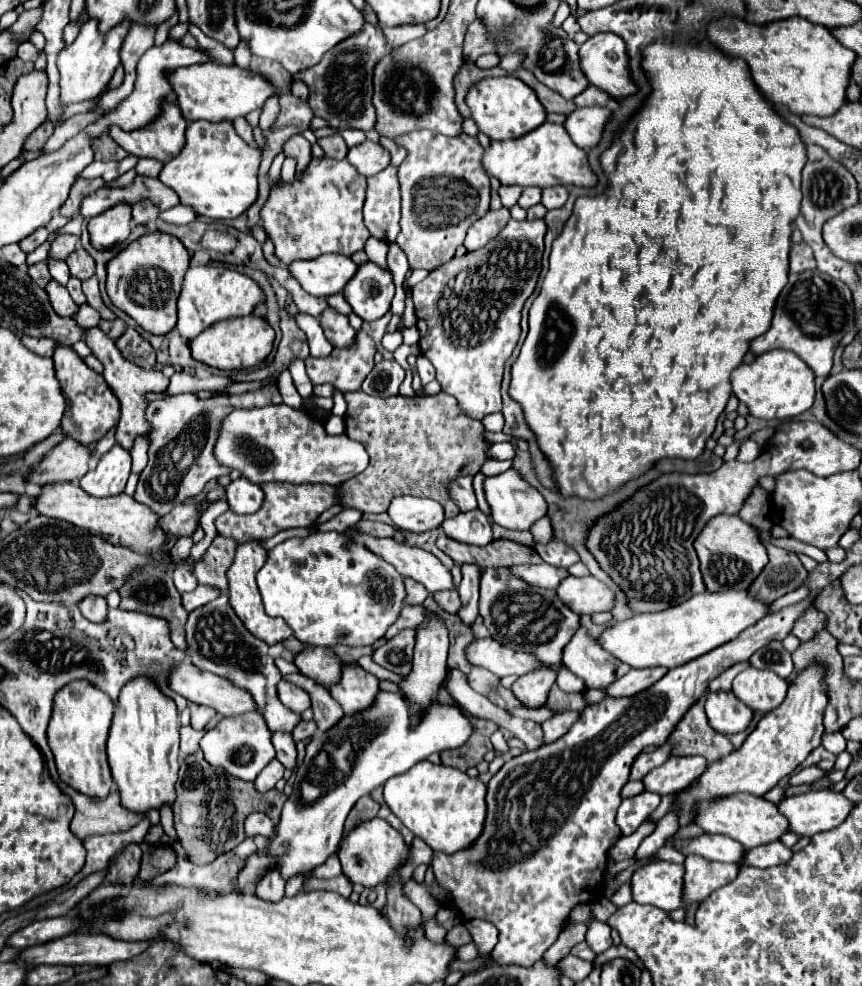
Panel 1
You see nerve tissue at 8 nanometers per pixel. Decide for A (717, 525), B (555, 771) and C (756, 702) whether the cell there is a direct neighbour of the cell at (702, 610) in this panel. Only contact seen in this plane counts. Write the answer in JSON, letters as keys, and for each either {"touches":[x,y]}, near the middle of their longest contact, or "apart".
{"A":{"touches":[727,590]},"B":{"touches":[720,645]},"C":"apart"}

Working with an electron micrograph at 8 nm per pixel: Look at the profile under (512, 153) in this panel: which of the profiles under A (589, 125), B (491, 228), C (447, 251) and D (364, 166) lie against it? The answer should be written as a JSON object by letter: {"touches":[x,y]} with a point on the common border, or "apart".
{"A":{"touches":[572,140]},"B":"apart","C":{"touches":[482,165]},"D":"apart"}

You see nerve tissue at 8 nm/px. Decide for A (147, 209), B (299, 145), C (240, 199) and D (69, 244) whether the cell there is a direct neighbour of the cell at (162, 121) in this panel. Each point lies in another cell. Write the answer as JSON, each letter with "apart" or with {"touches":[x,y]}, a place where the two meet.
{"A":"apart","B":"apart","C":{"touches":[182,147]},"D":"apart"}

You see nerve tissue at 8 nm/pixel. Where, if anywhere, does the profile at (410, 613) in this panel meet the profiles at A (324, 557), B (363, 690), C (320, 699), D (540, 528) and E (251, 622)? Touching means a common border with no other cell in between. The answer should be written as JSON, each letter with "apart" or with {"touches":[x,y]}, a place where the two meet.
{"A":{"touches":[393,622]},"B":"apart","C":"apart","D":"apart","E":"apart"}

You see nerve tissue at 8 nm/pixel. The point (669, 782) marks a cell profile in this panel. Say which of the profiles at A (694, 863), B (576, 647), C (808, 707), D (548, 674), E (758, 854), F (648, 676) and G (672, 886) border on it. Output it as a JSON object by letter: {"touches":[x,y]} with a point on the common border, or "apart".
{"A":"apart","B":"apart","C":{"touches":[700,775]},"D":"apart","E":"apart","F":"apart","G":"apart"}

